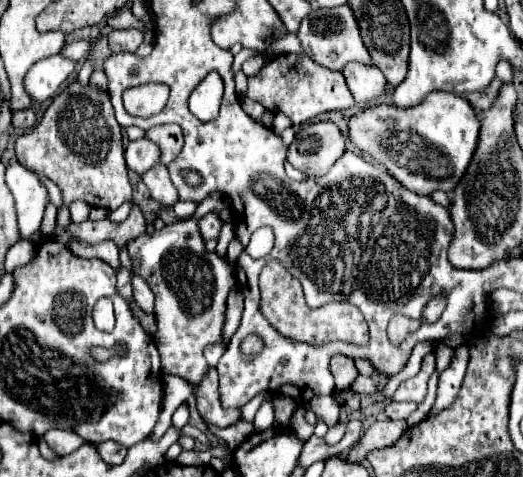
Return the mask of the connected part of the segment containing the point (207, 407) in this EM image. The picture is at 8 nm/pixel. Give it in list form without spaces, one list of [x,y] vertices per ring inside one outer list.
[[[214,368],[208,370],[206,380],[196,384],[196,406],[208,424],[214,424],[218,428],[232,426],[240,420],[240,410],[224,410],[218,400],[218,374]]]

